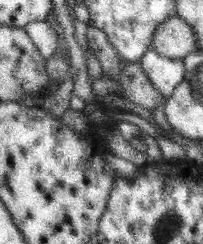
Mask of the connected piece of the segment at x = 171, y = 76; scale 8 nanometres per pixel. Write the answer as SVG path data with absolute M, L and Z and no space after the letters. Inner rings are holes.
M150 48L138 61L152 86L166 98L184 80L185 68L182 59L162 56L160 52Z

